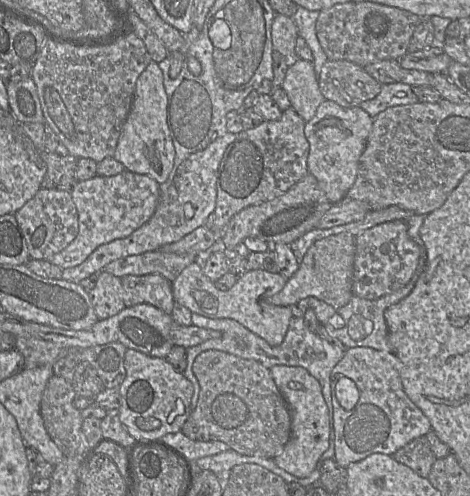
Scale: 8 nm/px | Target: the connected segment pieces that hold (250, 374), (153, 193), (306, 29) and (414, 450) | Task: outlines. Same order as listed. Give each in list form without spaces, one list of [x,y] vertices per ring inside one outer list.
[[[220,350],[201,352],[195,358],[192,369],[200,392],[196,407],[181,428],[185,436],[198,441],[221,441],[246,456],[273,459],[282,453],[291,435],[291,414],[270,369],[256,360],[241,358]]]
[[[126,169],[115,176],[95,175],[91,179],[77,181],[70,192],[78,214],[78,233],[66,248],[50,259],[50,262],[62,269],[71,268],[84,262],[100,245],[129,236],[154,214],[159,200],[159,185],[148,175],[133,173]]]
[[[297,6],[295,13],[291,16],[298,31],[307,43],[313,55],[313,66],[318,81],[321,68],[328,60],[316,36],[316,21],[319,16],[318,11],[310,11],[301,6]]]
[[[425,435],[407,443],[392,454],[392,457],[425,478],[429,476],[432,465],[436,460]]]

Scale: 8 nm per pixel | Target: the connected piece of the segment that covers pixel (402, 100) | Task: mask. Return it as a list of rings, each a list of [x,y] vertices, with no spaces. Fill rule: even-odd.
[[[401,82],[381,84],[379,94],[368,101],[359,104],[370,117],[375,118],[380,112],[389,107],[408,105],[419,102],[412,87]]]

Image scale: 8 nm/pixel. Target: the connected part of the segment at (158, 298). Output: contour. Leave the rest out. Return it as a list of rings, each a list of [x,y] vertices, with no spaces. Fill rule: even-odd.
[[[159,274],[126,275],[121,278],[126,307],[150,304],[171,314],[175,304],[171,282]]]

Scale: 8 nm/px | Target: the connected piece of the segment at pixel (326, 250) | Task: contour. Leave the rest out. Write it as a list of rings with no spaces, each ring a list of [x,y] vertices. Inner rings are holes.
[[[349,233],[330,235],[315,241],[303,256],[297,271],[287,279],[283,289],[267,298],[276,306],[291,306],[308,297],[315,297],[335,309],[345,306],[352,297],[355,237]]]

